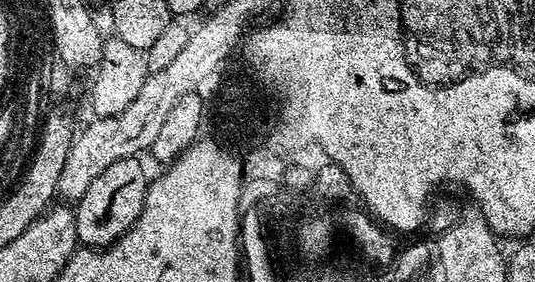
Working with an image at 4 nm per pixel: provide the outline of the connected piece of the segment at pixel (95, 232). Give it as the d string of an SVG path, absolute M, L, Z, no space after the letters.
M138 156L125 158L116 160L116 164L111 164L109 168L104 168L104 172L100 172L100 176L92 180L88 192L84 192L82 199L73 207L78 241L83 247L110 246L121 234L128 232L132 224L136 224L144 208L148 185L142 160Z

